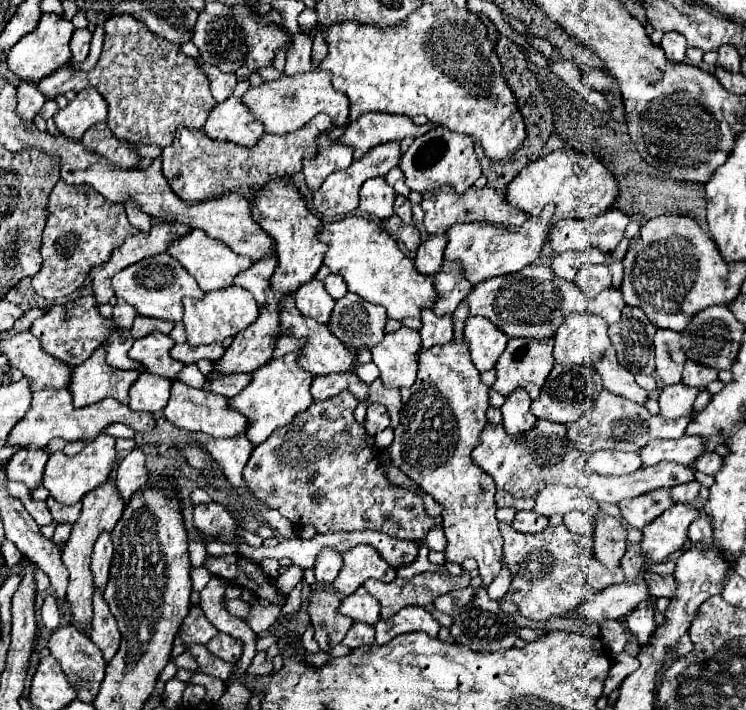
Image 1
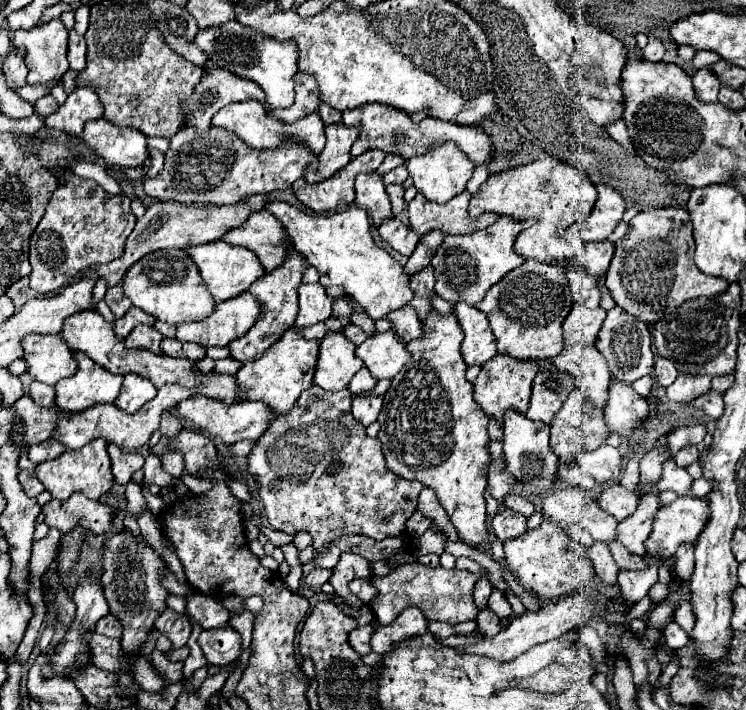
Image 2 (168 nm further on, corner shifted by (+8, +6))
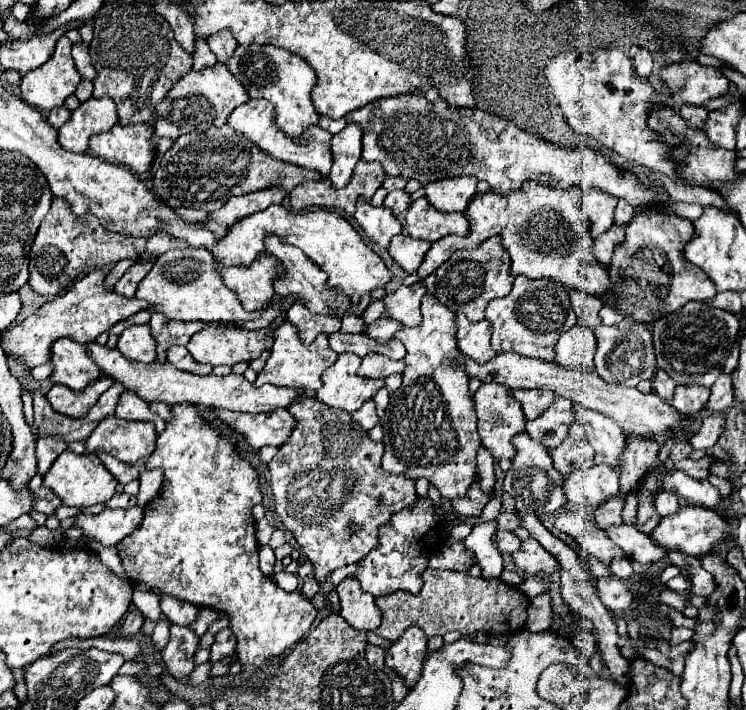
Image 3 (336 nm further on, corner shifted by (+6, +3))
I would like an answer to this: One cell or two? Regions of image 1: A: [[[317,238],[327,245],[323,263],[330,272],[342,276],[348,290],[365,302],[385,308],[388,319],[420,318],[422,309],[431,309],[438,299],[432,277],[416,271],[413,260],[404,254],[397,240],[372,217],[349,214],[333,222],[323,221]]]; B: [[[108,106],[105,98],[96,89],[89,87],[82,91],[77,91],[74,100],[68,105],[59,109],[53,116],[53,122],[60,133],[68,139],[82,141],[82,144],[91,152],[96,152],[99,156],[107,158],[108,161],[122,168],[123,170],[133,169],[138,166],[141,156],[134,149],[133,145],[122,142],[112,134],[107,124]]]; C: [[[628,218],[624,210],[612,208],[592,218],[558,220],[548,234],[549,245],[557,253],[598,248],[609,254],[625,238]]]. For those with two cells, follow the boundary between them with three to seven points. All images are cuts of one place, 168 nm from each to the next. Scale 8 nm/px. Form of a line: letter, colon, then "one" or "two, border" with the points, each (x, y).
A: one
B: two, border (106, 121), (99, 121), (92, 125), (82, 135), (81, 140)
C: one

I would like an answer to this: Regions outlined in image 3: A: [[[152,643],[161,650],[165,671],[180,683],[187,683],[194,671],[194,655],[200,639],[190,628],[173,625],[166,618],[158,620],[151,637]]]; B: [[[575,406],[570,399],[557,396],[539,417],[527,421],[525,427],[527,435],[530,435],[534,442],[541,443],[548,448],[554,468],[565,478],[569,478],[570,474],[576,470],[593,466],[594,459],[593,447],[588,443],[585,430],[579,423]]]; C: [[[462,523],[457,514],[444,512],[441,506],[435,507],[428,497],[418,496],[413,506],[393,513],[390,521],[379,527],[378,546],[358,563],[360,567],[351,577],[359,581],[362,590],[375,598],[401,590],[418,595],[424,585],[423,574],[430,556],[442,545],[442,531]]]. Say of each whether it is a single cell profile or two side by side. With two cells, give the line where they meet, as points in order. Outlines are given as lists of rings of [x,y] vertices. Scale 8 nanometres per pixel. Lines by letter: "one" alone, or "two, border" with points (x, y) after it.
A: two, border (172, 623), (169, 629), (169, 637), (163, 650)
B: two, border (577, 417), (569, 424), (568, 431), (561, 442), (556, 446), (548, 448)
C: one

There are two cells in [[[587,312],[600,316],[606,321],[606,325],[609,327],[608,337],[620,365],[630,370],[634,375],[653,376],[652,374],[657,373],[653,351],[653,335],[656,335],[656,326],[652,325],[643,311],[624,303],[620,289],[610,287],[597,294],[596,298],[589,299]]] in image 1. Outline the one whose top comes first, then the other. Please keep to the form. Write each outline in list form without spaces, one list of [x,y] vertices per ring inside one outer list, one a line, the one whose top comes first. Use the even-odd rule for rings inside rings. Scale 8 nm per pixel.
[[[610,287],[597,294],[596,298],[589,299],[587,312],[600,316],[609,327],[621,322],[621,310],[626,306],[620,289]]]
[[[628,305],[621,310],[621,322],[609,326],[607,331],[620,365],[634,375],[646,376],[657,373],[653,351],[656,332],[656,326],[643,311]]]

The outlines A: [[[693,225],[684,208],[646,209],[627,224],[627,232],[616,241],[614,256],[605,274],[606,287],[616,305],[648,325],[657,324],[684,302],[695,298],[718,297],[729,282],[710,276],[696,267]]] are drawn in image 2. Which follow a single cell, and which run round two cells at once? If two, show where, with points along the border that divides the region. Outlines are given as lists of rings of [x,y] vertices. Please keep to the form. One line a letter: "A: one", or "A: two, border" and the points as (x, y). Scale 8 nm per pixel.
A: one

